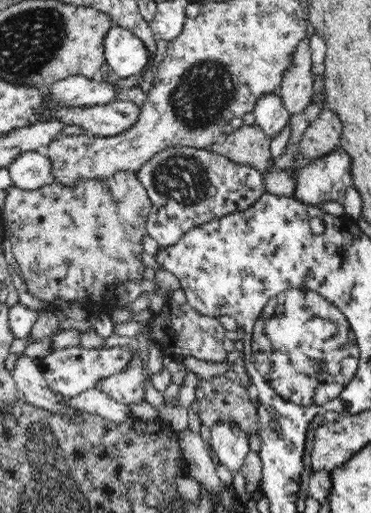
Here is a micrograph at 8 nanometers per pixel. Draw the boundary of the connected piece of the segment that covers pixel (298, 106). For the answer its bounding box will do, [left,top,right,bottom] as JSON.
[280,37,314,115]

